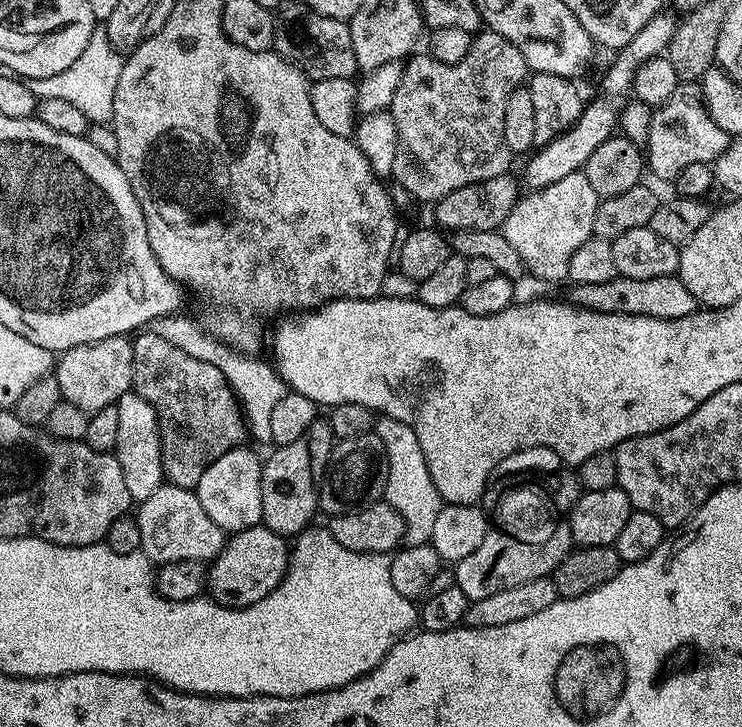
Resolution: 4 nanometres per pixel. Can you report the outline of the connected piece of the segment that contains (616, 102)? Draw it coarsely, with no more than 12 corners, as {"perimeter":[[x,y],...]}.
{"perimeter":[[661,10],[605,70],[600,96],[527,157],[529,189],[581,171],[614,135],[634,74],[667,53],[677,17]]}

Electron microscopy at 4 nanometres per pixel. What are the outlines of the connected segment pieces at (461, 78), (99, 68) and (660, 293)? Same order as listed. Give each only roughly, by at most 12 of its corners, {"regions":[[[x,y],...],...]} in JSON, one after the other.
{"regions":[[[484,30],[462,62],[404,64],[394,180],[435,202],[505,175],[530,72]],[[97,26],[86,50],[50,78],[26,82],[92,124],[112,118],[121,53]],[[679,275],[575,285],[571,303],[663,320],[698,310]]]}

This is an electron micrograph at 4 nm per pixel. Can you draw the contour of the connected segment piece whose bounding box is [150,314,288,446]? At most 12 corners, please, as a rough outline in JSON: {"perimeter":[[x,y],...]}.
{"perimeter":[[173,314],[150,330],[217,366],[249,435],[272,444],[271,415],[288,387],[271,363],[236,351],[199,321]]}

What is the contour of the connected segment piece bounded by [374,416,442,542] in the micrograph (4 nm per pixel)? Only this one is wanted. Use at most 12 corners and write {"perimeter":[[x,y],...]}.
{"perimeter":[[389,416],[387,503],[412,504],[419,539],[431,541],[442,501],[418,434]]}

